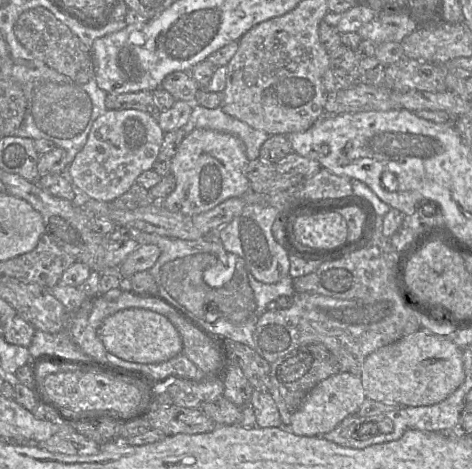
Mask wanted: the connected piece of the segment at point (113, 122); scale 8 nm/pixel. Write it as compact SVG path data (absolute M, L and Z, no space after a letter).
M137 109L106 110L94 121L84 147L67 166L67 177L94 200L112 202L126 193L142 172L152 169L158 157L165 133L156 117Z

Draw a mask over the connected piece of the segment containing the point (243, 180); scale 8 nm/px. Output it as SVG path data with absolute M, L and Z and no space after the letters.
M194 129L183 138L171 158L171 174L175 177L176 187L159 202L172 212L194 216L229 198L243 196L250 191L246 176L248 162L244 143L237 136L211 129Z

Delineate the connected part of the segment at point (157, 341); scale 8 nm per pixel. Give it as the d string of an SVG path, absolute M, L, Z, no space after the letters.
M129 308L110 315L98 328L98 337L107 352L125 361L141 364L168 361L183 349L181 336L169 319L149 309Z

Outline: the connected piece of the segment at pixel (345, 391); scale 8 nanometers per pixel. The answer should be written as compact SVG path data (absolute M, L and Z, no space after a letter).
M348 372L333 374L320 381L306 394L291 416L292 432L299 436L316 436L330 432L348 415L357 412L365 399L361 376Z

